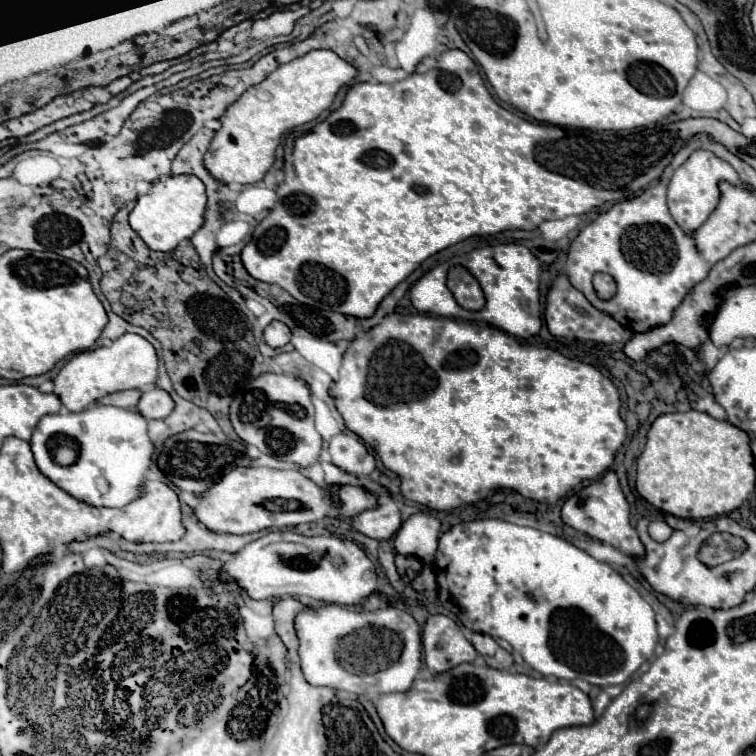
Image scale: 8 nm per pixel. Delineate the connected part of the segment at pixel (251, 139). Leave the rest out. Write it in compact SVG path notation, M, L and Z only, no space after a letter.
M316 49L292 63L280 65L224 111L220 117L222 127L214 133L204 155L204 167L224 185L250 185L260 181L274 163L274 151L282 137L292 127L304 125L326 111L338 89L352 77L356 77L356 69L328 49Z

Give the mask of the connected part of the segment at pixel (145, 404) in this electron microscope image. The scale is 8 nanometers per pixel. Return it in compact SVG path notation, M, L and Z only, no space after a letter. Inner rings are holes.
M152 389L152 391L142 393L136 409L144 419L164 419L174 409L174 401L170 399L166 391Z

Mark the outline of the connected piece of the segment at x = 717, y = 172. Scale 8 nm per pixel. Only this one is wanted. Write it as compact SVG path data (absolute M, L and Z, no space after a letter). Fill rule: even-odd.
M694 151L688 157L688 161L674 171L672 181L668 185L668 207L670 207L670 215L682 227L684 233L692 235L698 227L702 227L702 223L705 223L716 208L720 198L720 191L716 189L716 181L720 179L728 179L736 187L750 189L746 183L738 179L736 171L728 163L724 163L722 159L716 159L710 151ZM706 181L708 181L708 187L706 187Z

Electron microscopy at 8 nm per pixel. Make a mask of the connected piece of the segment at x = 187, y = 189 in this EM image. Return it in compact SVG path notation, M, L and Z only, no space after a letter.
M172 175L166 181L154 183L150 193L138 197L136 207L130 211L130 227L140 235L148 249L172 251L182 239L190 239L202 227L204 209L204 183L194 175Z

